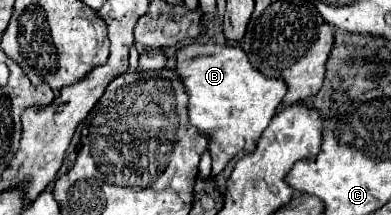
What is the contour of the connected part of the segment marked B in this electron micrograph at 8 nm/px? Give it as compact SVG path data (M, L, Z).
M189 44L175 56L177 74L189 92L189 120L199 132L209 136L213 176L217 176L239 152L255 150L263 130L283 104L287 84L259 74L239 46Z

